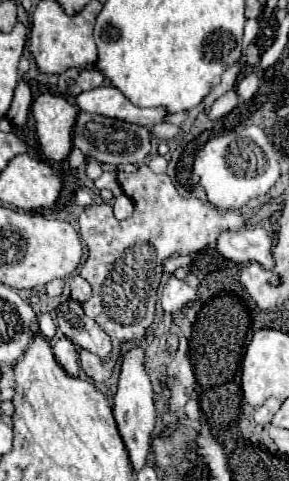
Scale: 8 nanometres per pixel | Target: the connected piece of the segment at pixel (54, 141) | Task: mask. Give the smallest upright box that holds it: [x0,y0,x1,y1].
[32,95,76,161]

